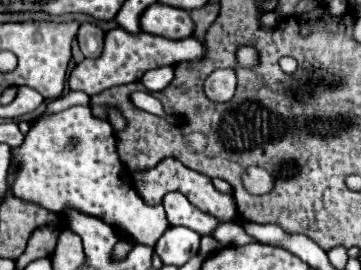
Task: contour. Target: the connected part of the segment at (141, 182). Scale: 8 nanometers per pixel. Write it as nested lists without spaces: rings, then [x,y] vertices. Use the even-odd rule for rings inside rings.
[[[164,158],[162,162],[158,162],[154,168],[148,168],[148,170],[136,170],[132,174],[134,178],[134,184],[136,184],[136,192],[138,196],[142,196],[142,200],[150,206],[156,206],[156,204],[162,204],[162,198],[168,194],[168,192],[180,192],[188,198],[190,204],[194,204],[196,208],[220,218],[220,220],[232,220],[232,216],[236,216],[236,204],[234,200],[228,200],[228,196],[220,194],[214,190],[212,186],[212,180],[200,172],[194,172],[190,170],[188,166],[184,166],[178,158]]]

